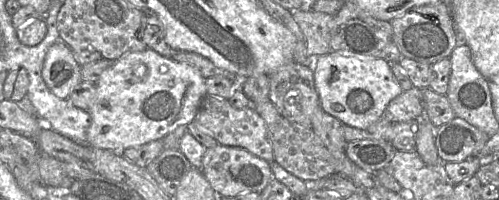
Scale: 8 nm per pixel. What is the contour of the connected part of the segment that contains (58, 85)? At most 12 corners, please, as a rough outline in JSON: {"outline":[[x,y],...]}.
{"outline":[[59,40],[46,53],[42,78],[67,99],[82,82],[73,51]]}

